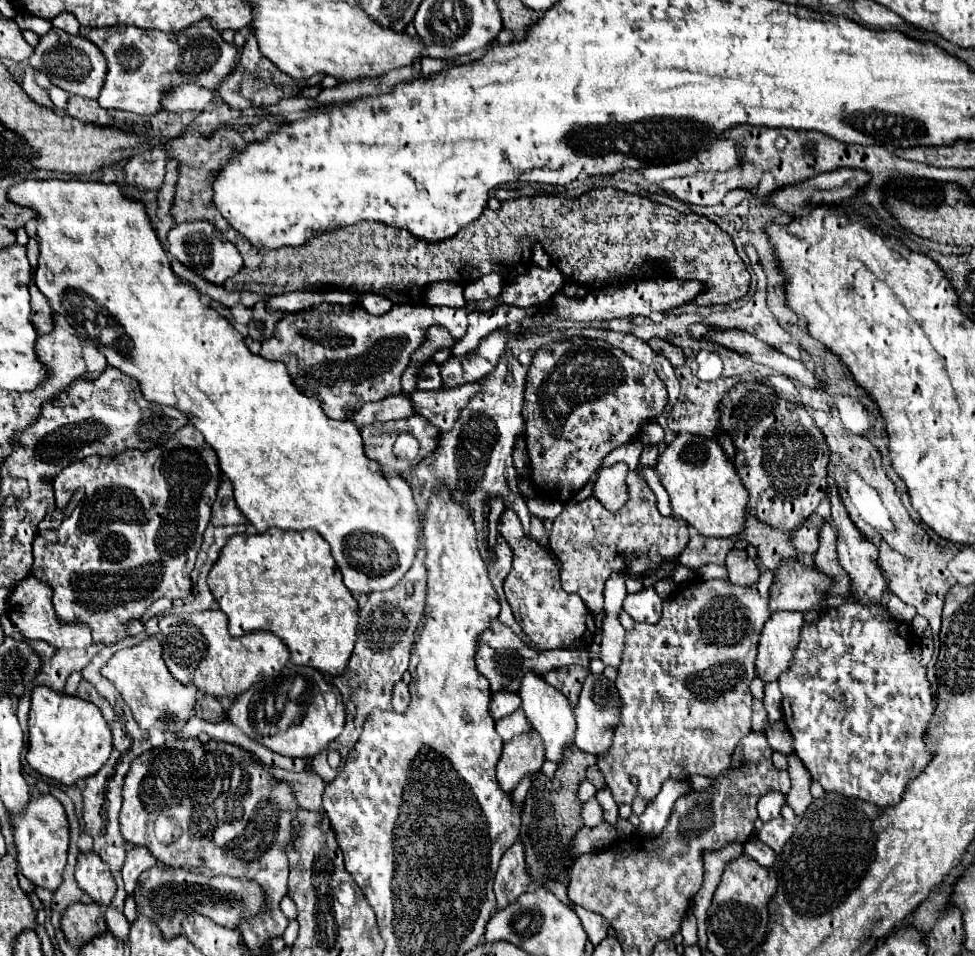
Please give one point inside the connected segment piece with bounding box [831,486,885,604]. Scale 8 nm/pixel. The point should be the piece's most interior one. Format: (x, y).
(857, 556)

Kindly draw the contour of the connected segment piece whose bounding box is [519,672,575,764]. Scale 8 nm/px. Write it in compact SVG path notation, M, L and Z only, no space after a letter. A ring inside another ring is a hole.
M533 672L525 674L519 696L521 696L521 708L525 710L527 720L531 722L533 730L543 740L545 758L561 764L565 750L569 746L573 746L573 738L575 738L575 718L573 718L573 710L569 708L569 702L565 702L565 696L561 696L561 692L557 692L553 686L545 684L545 680L537 678Z

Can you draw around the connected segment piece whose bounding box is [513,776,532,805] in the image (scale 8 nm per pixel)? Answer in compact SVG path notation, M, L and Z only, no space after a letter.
M526 776L523 778L523 780L521 780L517 788L514 790L513 801L516 805L521 805L524 802L526 794L531 786L531 782L531 778Z

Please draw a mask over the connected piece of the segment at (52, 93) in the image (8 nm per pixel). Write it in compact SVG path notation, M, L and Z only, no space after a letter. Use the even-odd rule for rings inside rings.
M53 86L53 88L49 88L49 90L47 90L47 94L49 94L51 102L55 104L55 108L59 108L59 110L63 110L63 108L65 108L65 104L67 104L67 98L69 98L65 90L61 90L61 88Z

